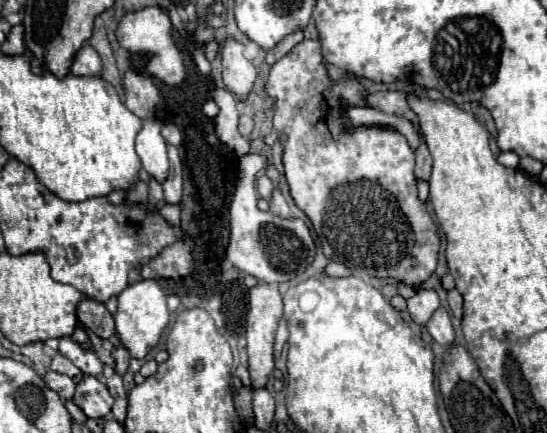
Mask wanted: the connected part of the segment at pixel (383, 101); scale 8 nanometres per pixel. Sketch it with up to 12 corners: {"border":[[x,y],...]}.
{"border":[[380,91],[366,105],[400,115],[418,129],[418,117],[408,105],[408,93]]}

